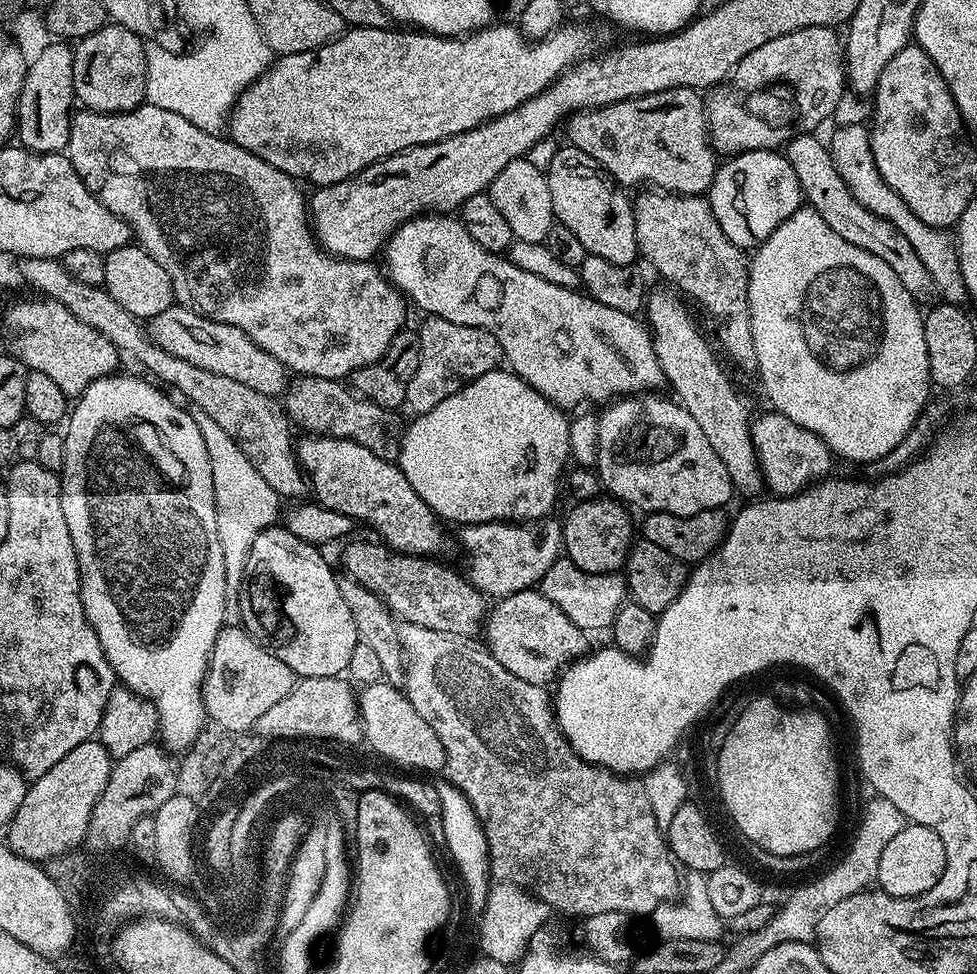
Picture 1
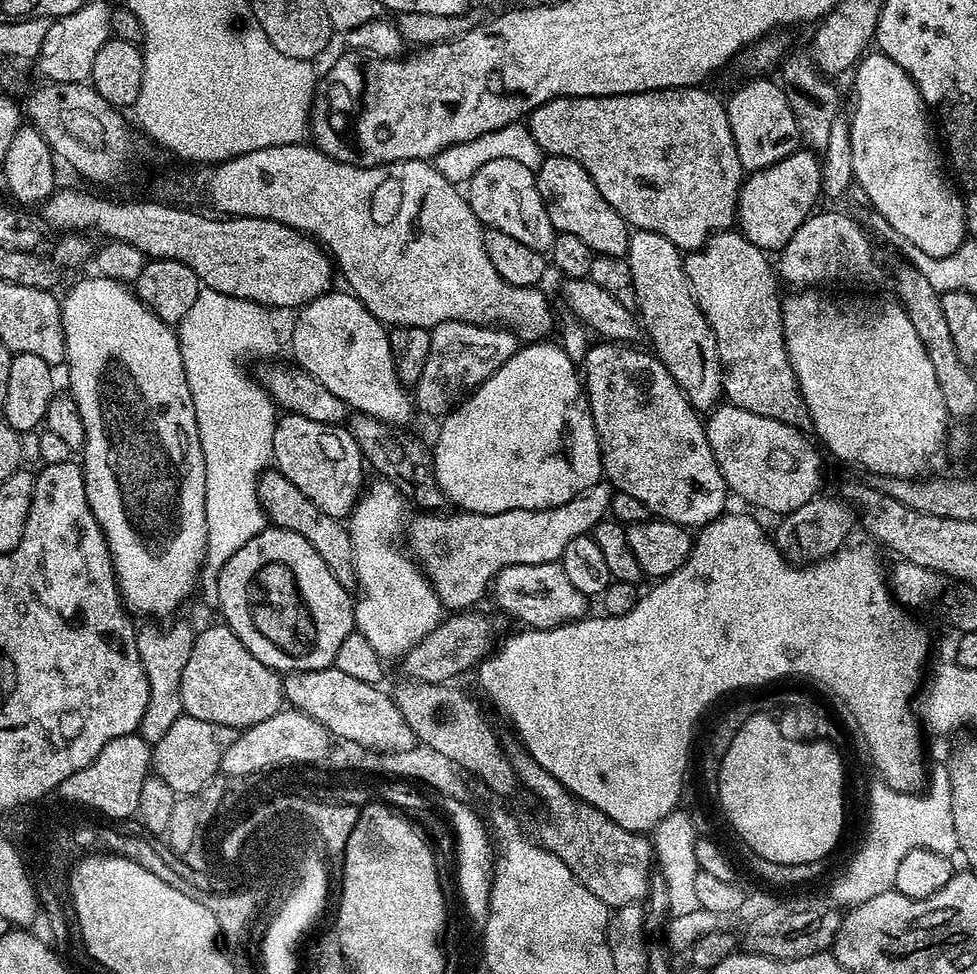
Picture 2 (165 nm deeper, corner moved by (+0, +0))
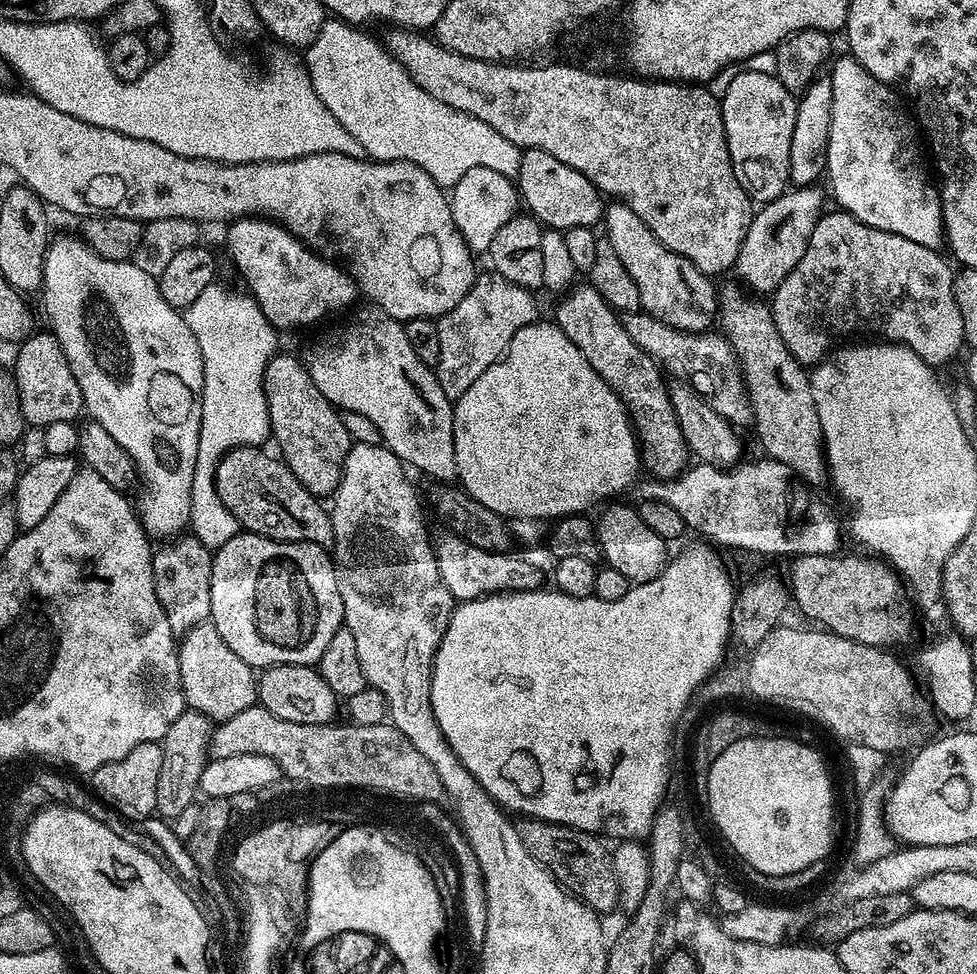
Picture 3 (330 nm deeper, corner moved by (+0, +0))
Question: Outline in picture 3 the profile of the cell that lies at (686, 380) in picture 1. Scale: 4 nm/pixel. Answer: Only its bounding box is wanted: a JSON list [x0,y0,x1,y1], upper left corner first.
[602,202,718,332]

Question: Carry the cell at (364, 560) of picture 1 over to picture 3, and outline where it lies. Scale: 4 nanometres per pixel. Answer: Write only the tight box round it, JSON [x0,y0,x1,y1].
[216,446,334,549]

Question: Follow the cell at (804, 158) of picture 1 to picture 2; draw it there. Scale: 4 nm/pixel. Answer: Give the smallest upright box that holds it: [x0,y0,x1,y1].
[726,78,802,173]

